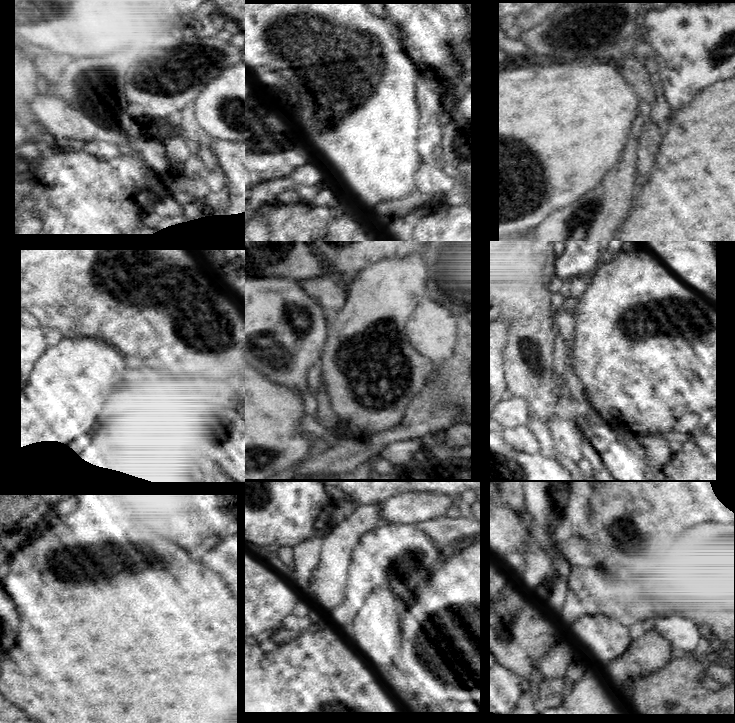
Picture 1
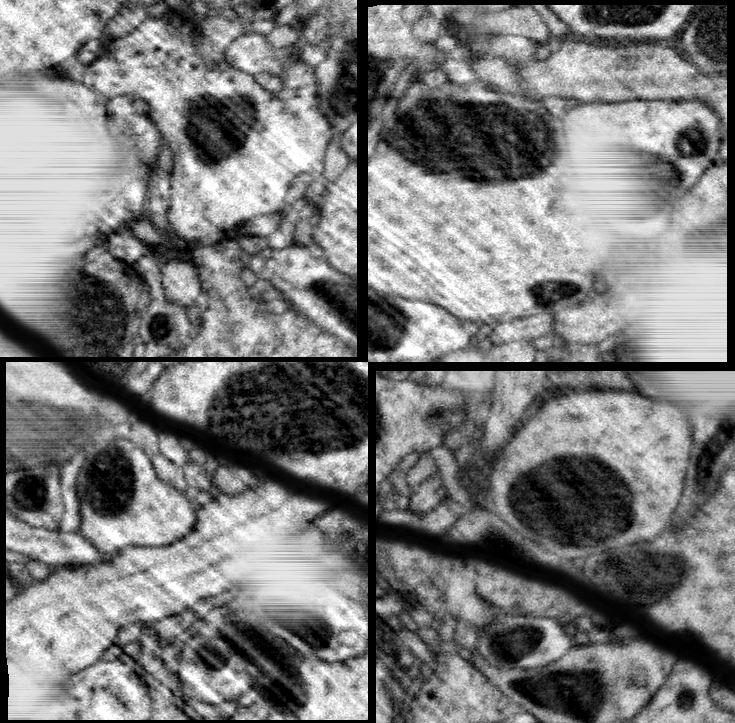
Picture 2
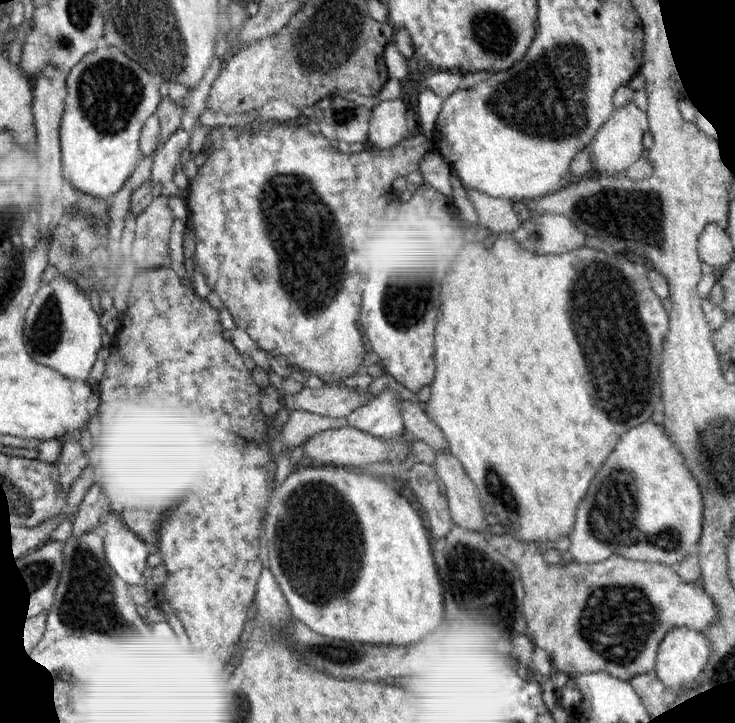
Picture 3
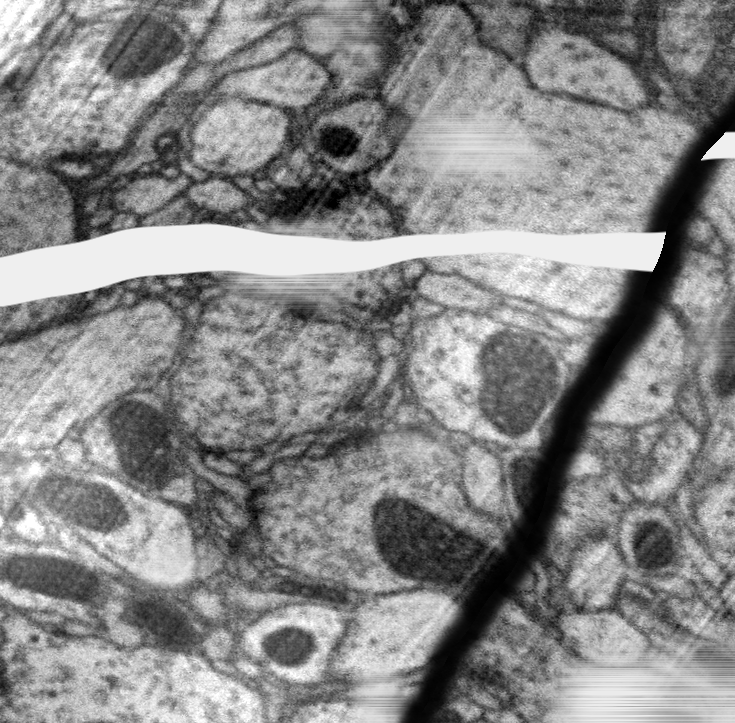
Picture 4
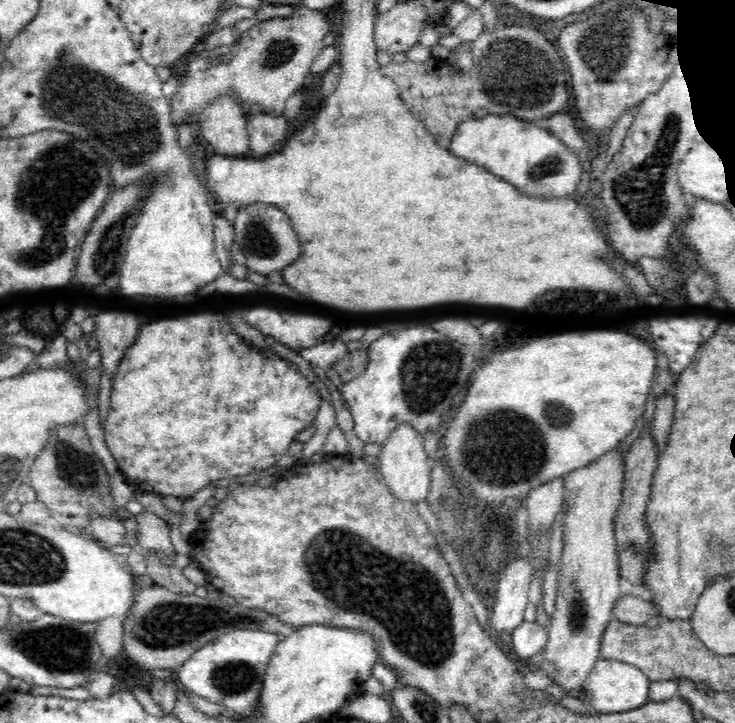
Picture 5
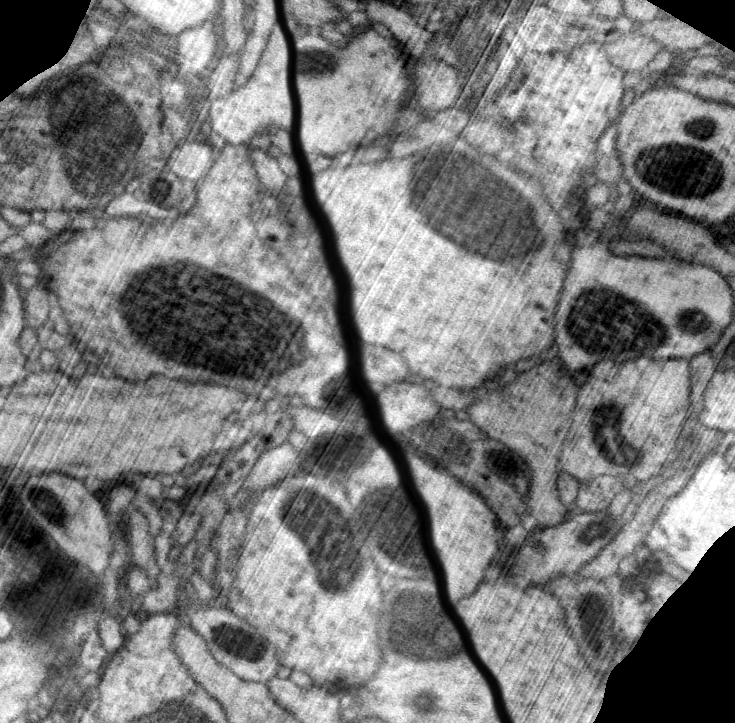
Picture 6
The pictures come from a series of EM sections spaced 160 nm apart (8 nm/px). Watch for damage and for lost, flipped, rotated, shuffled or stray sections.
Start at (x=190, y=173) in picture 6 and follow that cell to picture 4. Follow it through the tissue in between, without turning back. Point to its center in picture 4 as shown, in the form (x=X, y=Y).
(x=220, y=195)

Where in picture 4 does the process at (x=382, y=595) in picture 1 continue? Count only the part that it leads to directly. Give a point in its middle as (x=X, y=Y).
(x=484, y=489)

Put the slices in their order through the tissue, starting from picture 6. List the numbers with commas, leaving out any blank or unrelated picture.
6, 2, 3, 1, 5, 4

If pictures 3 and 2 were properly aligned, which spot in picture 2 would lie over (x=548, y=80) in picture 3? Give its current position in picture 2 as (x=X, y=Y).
(x=200, y=113)

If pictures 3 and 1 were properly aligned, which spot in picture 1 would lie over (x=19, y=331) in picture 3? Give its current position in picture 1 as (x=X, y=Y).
(x=222, y=135)

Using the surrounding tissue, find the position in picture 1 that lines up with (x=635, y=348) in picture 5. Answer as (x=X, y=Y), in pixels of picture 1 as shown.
(x=637, y=78)

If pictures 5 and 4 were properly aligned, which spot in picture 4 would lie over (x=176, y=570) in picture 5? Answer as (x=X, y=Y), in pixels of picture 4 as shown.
(x=227, y=532)

